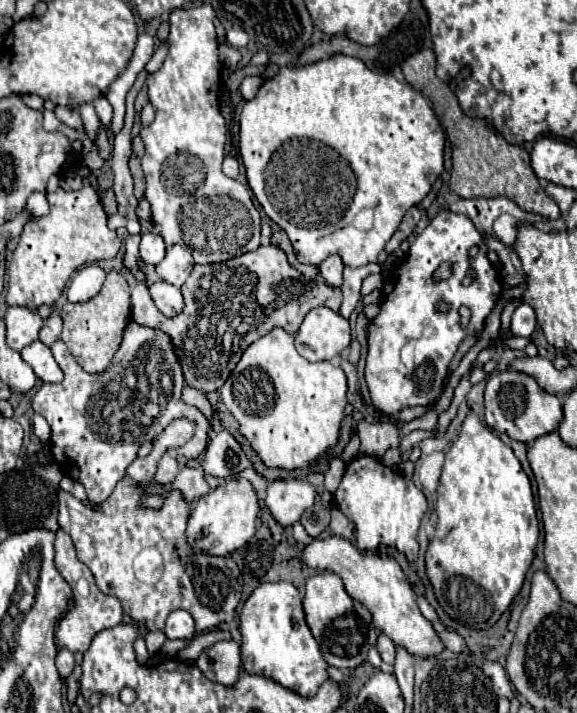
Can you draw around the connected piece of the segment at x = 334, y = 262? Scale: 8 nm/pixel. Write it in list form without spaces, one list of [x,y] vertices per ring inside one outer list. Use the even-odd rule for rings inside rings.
[[[329,255],[319,265],[319,273],[329,285],[341,287],[341,283],[343,283],[343,261],[341,261],[341,257],[339,255]]]

